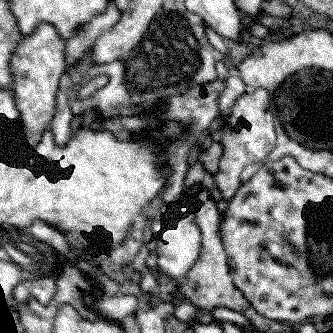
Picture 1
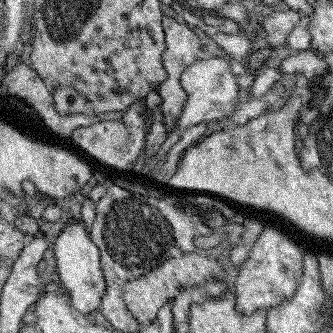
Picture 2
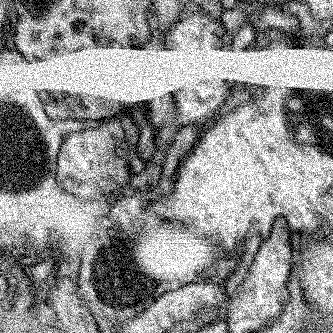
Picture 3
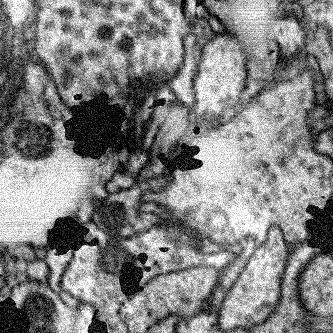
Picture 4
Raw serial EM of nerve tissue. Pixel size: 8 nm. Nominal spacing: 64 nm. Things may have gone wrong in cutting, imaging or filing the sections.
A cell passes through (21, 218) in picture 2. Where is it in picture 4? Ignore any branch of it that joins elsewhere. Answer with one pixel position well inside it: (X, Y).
(19, 250)

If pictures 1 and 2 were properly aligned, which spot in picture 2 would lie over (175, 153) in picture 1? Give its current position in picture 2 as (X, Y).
(168, 169)

